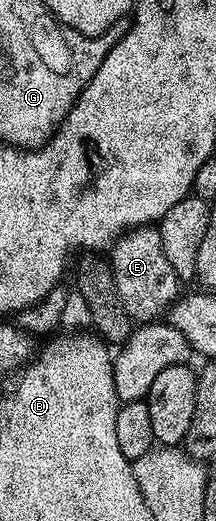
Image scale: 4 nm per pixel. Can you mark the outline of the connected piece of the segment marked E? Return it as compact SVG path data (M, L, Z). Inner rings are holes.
M140 225L137 229L125 231L112 246L110 256L110 270L117 284L118 295L133 322L159 322L182 293L182 282L174 267L170 267L170 259L166 259L162 251L159 228Z

